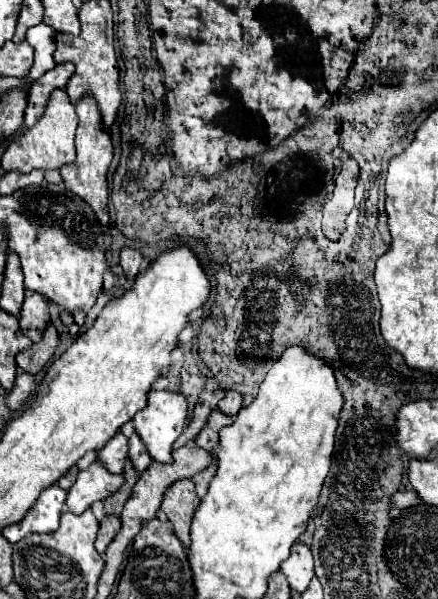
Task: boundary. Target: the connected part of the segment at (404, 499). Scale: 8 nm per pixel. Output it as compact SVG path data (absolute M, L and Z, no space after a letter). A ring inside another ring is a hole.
M397 491L393 495L393 505L399 507L399 509L407 509L407 507L413 507L413 505L419 505L421 499L417 497L415 491Z

